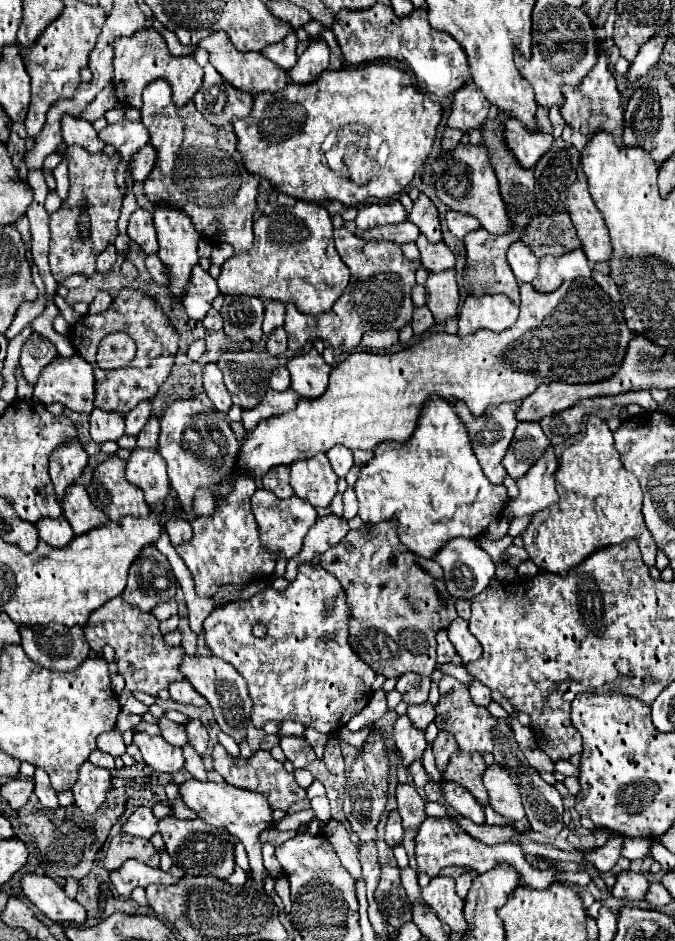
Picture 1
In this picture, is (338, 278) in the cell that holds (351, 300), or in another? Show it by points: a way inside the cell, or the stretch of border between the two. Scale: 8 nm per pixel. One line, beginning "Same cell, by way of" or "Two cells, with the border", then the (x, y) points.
Two cells, with the border (286, 305), (295, 304), (301, 312), (307, 314), (317, 315), (328, 312), (347, 289), (351, 273)

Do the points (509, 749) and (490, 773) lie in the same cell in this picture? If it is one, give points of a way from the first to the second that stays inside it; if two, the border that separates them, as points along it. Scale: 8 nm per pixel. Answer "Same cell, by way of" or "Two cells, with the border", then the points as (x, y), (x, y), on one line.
Two cells, with the border (496, 763), (507, 769), (511, 780), (514, 780), (514, 783), (517, 785), (522, 796), (526, 816)

